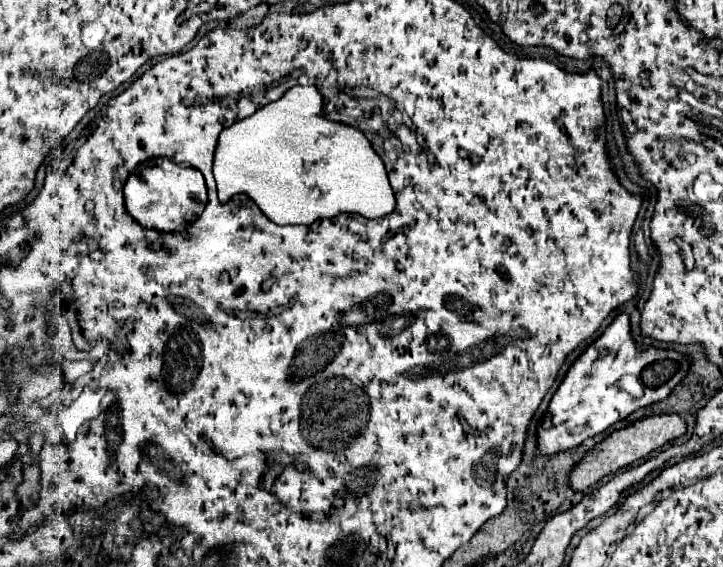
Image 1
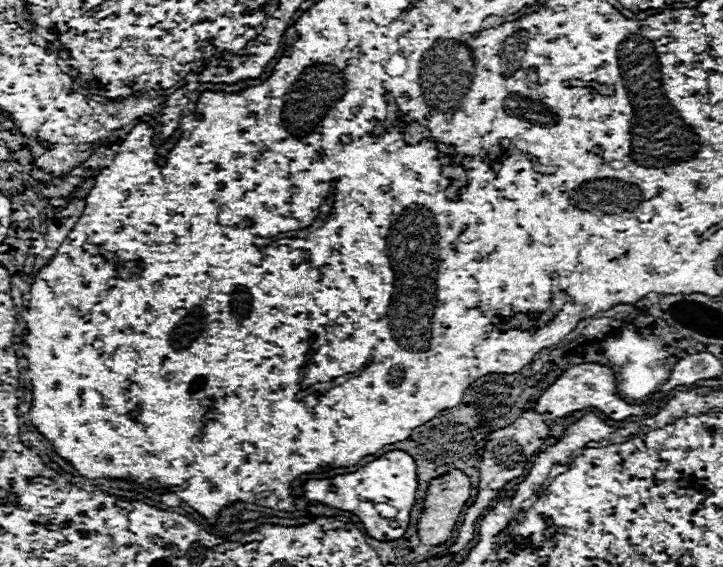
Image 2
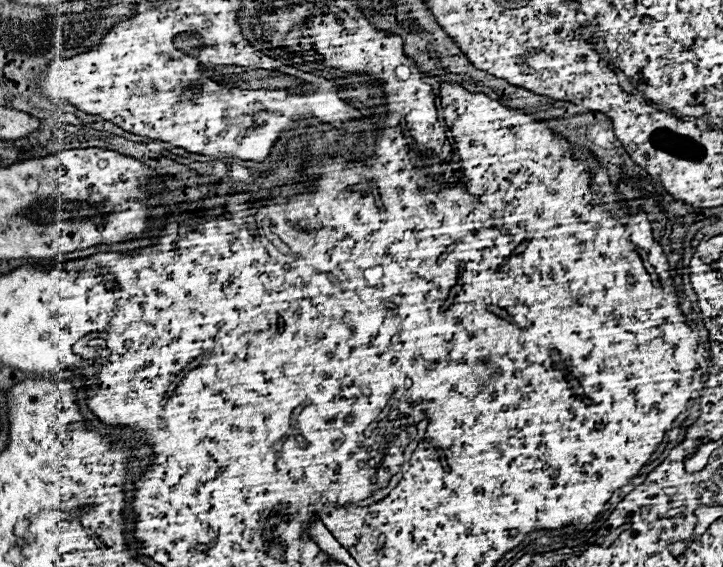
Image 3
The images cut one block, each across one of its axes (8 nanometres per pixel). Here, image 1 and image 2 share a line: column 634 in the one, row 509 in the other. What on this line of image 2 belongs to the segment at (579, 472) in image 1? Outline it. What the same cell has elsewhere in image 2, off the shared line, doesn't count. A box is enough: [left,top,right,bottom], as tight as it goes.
[418,468,472,546]

